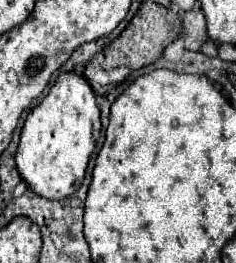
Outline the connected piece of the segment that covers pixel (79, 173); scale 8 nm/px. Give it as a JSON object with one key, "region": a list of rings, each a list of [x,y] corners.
{"region":[[[62,73],[42,103],[24,121],[16,151],[16,169],[36,195],[60,201],[76,193],[94,151],[94,125],[100,121],[96,95],[82,75]]]}

